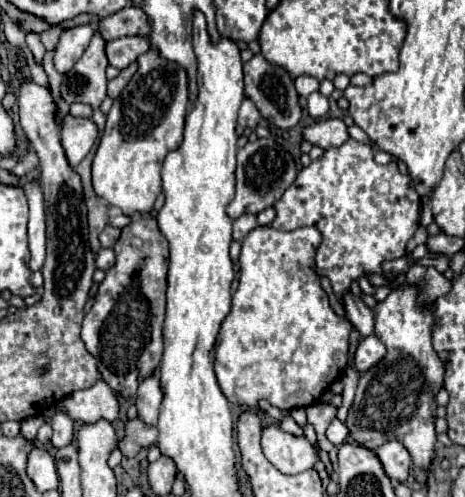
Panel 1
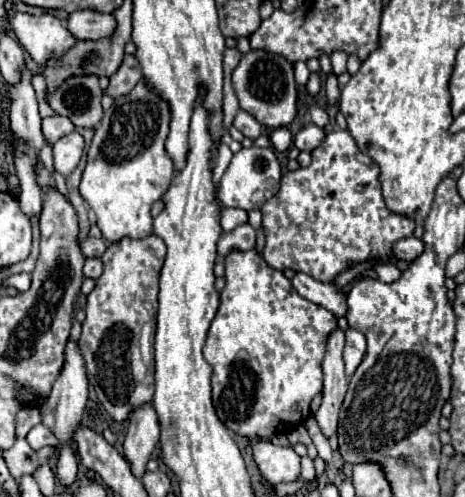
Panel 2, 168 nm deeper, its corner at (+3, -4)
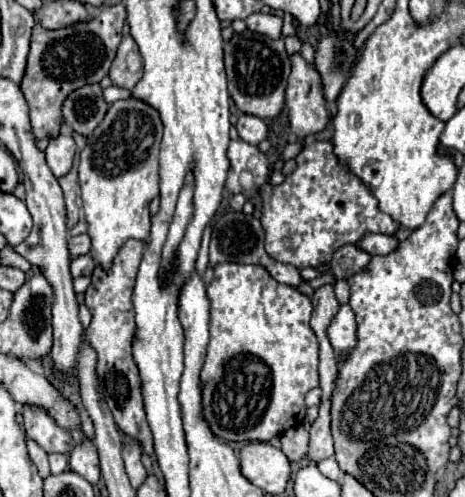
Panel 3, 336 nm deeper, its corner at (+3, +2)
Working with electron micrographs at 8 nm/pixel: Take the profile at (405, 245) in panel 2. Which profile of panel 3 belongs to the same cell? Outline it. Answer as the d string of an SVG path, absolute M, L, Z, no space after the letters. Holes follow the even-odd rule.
M370 233L362 241L358 241L358 247L368 251L370 255L388 255L388 253L396 251L398 245L400 245L398 239L392 235L374 235L374 233Z

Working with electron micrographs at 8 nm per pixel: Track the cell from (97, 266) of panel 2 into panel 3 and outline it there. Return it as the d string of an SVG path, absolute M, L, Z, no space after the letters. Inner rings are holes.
M88 253L88 255L76 257L76 259L72 261L72 265L70 265L70 271L72 271L72 277L80 277L80 275L92 275L94 267L96 267L96 261L94 261L94 257Z

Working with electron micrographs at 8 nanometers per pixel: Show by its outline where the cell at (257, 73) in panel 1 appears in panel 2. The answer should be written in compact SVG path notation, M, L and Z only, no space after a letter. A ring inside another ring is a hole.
M250 49L242 55L238 67L232 71L232 85L240 107L248 111L258 123L266 127L284 127L296 117L298 89L292 73L292 63L288 63L282 55Z

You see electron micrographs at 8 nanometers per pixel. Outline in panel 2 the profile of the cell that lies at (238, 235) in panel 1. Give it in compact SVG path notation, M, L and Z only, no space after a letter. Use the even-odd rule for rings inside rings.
M230 207L230 209L222 209L220 213L220 227L224 231L232 231L236 225L242 225L248 221L248 215L244 209L238 209L238 207Z

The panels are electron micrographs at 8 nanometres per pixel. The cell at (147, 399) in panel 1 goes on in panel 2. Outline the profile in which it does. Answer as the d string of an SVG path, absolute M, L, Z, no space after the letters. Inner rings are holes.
M142 405L130 415L126 439L124 439L124 459L128 461L132 473L140 479L146 473L146 463L160 441L160 425L152 405Z

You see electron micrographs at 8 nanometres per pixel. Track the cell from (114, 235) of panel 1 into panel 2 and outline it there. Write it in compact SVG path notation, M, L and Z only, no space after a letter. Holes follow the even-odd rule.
M88 237L86 241L80 243L80 249L82 249L84 257L102 257L106 247L108 245L106 245L104 239L94 239L94 237Z

